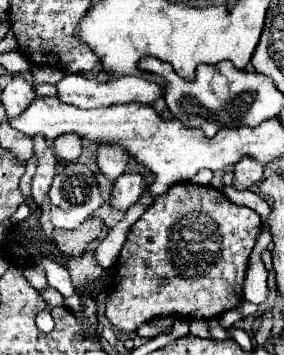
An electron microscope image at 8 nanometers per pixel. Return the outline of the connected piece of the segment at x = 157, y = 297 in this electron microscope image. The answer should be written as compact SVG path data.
M193 183L171 185L163 197L155 197L155 203L133 223L121 255L115 263L115 281L107 297L105 315L113 327L121 333L135 333L143 323L157 317L181 317L181 319L215 319L229 309L237 309L243 299L243 281L249 267L249 255L261 233L261 217L249 209L231 203L221 191L213 187L201 187Z

